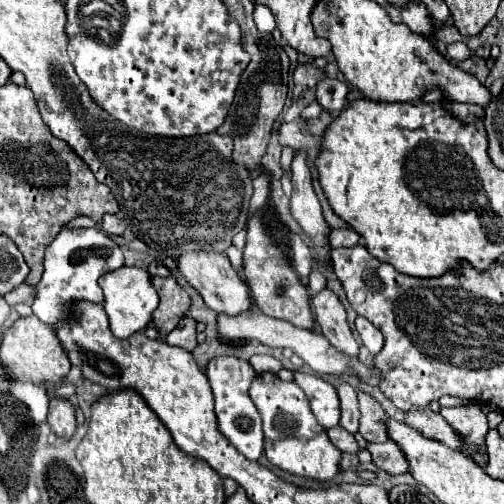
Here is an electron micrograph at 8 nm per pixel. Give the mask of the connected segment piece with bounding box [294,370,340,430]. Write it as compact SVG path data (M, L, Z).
M294 370L294 382L306 392L306 396L310 400L312 414L316 416L316 420L326 430L338 426L338 422L340 422L340 402L338 402L336 388L332 384L328 384L326 380L322 380L320 376L306 374L306 372L300 372L300 370Z

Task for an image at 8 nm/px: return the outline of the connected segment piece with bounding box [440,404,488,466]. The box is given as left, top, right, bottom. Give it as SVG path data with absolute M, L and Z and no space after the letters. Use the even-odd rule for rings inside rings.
M466 404L466 406L456 406L456 408L442 408L440 414L466 440L470 456L480 466L484 466L486 464L484 436L488 432L488 422L482 408L478 404Z

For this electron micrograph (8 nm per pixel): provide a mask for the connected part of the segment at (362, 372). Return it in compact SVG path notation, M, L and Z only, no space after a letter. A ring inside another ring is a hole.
M246 310L238 316L230 316L230 314L218 314L218 320L216 320L216 326L218 326L218 334L228 340L228 342L242 342L242 340L248 340L248 338L254 338L266 346L272 346L272 348L292 348L294 354L298 354L306 366L310 366L314 372L318 374L346 374L350 368L354 368L354 372L366 382L366 384L372 384L376 386L380 376L378 372L372 368L366 368L360 360L354 360L354 364L350 364L350 360L346 360L346 356L342 356L322 334L318 332L312 332L312 330L304 330L304 328L298 328L286 320L278 320L278 318L270 318L266 314L262 314L260 310Z

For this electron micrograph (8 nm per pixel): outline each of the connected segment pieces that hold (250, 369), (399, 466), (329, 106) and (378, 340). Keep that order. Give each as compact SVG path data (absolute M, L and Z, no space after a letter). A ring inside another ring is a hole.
M216 356L206 364L204 374L206 374L212 394L214 394L218 430L240 454L244 454L248 460L258 460L262 454L262 444L264 444L262 422L260 422L260 414L248 394L252 380L258 376L254 366L248 360L240 360L236 356Z
M388 440L384 444L366 444L366 450L372 454L372 462L386 470L388 474L404 474L408 472L408 462L406 456L402 452L402 448L398 444L394 444L394 440Z
M326 78L318 82L316 100L326 112L340 112L344 108L344 98L348 94L348 84L336 78Z
M356 318L356 330L362 338L362 344L372 352L372 354L378 354L384 346L384 338L382 338L382 332L372 324L368 322L366 318Z

